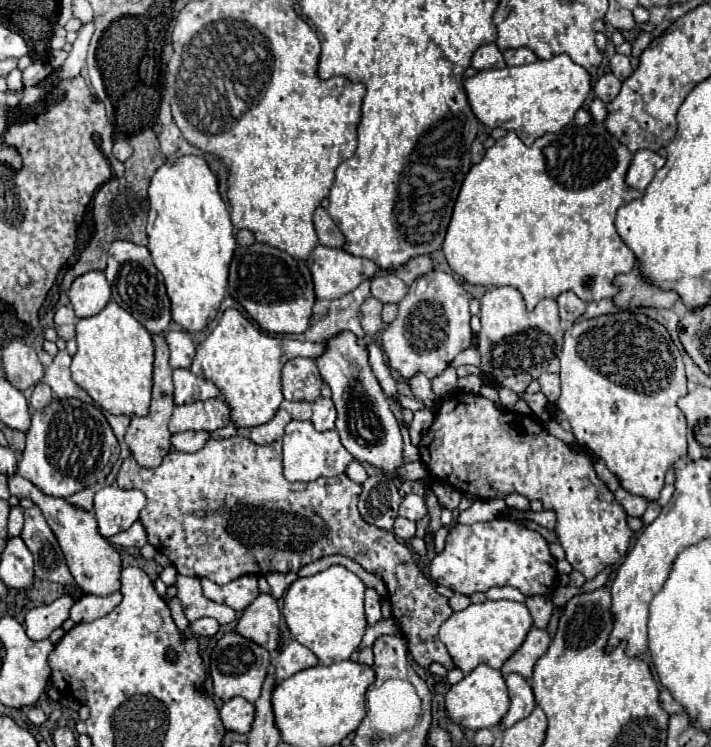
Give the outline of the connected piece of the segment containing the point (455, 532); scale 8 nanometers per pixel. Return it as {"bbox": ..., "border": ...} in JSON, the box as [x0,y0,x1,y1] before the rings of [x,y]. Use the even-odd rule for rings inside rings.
{"bbox":[429,516,557,596],"border":[[[497,516],[495,520],[477,522],[471,526],[455,524],[447,534],[445,548],[439,554],[435,554],[435,558],[431,560],[429,574],[437,584],[447,586],[453,592],[459,592],[465,596],[471,596],[473,592],[487,592],[493,586],[505,586],[505,584],[521,590],[525,596],[551,596],[555,590],[555,582],[557,582],[555,562],[557,560],[549,552],[547,540],[539,532],[507,516]]]}

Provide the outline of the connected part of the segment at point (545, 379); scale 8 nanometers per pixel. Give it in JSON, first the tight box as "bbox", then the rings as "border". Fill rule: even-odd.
{"bbox":[537,372,559,404],"border":[[[541,372],[541,376],[537,378],[537,382],[541,384],[541,392],[547,396],[547,400],[553,404],[559,398],[559,374],[551,374],[551,372]]]}

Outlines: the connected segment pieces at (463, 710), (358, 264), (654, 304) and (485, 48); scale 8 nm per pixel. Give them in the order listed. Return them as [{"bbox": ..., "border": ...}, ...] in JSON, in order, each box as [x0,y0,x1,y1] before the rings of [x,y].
[{"bbox":[445,664,509,730],"border":[[[479,664],[471,674],[467,674],[461,682],[453,684],[447,690],[445,708],[447,708],[449,720],[463,728],[471,728],[471,730],[495,728],[509,708],[509,696],[507,696],[503,674],[499,670],[493,670],[487,664]]]},{"bbox":[309,244,377,300],"border":[[[318,244],[311,254],[309,270],[313,274],[317,300],[335,300],[373,278],[377,266],[371,260],[351,256],[345,250]]]},{"bbox":[613,268,677,310],"border":[[[633,268],[629,274],[619,274],[613,280],[613,286],[619,288],[613,304],[619,310],[629,308],[671,308],[677,302],[675,292],[663,292],[655,286],[649,286],[641,276],[639,268]]]},{"bbox":[471,44,503,70],"border":[[[483,44],[481,48],[477,48],[477,52],[473,54],[471,66],[477,70],[487,70],[487,68],[503,68],[503,54],[499,52],[497,44]]]}]

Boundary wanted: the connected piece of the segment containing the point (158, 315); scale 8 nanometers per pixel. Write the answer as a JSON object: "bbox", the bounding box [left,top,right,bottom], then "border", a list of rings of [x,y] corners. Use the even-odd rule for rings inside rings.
{"bbox":[105,240,171,334],"border":[[[115,240],[109,248],[105,274],[111,284],[111,300],[115,300],[121,308],[127,308],[127,312],[131,312],[151,334],[159,334],[169,328],[171,310],[169,310],[169,298],[165,292],[163,276],[153,266],[151,254],[145,246],[127,240]]]}

